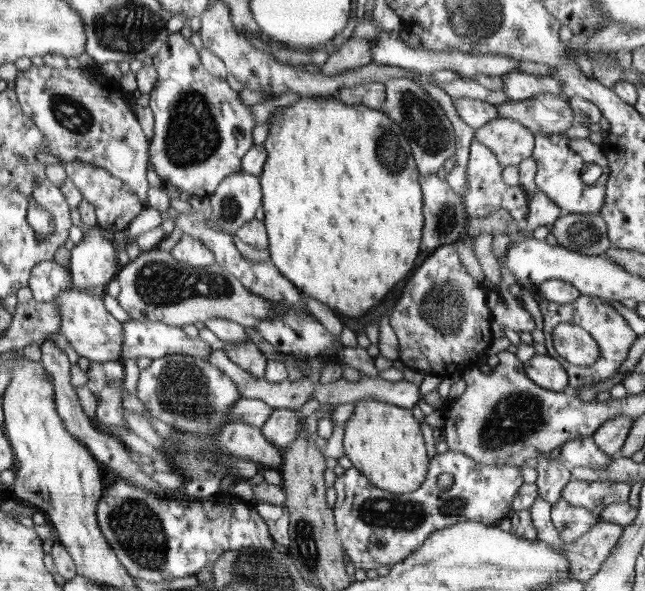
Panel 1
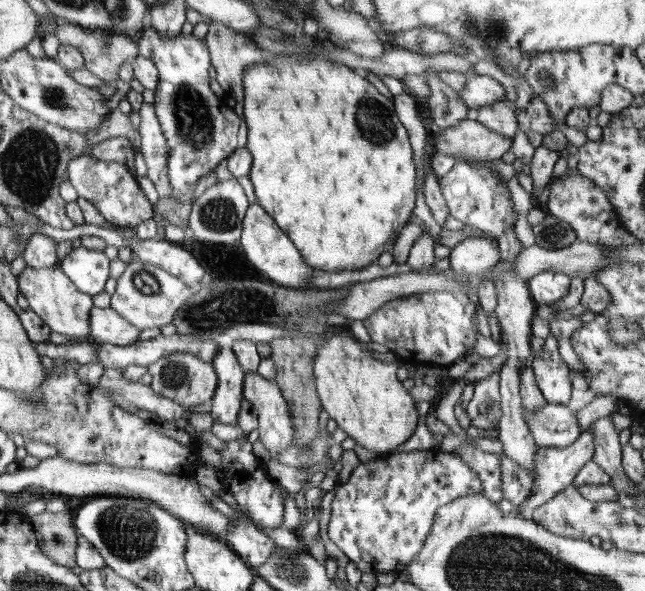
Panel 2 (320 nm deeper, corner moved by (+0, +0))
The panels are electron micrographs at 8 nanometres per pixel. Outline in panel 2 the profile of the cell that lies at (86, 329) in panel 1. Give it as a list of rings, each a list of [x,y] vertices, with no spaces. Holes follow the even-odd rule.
[[[26,266],[22,276],[18,276],[17,284],[31,310],[41,315],[52,331],[66,334],[70,338],[79,338],[80,341],[87,336],[88,342],[91,342],[89,318],[90,309],[94,307],[92,297],[80,292],[60,267],[34,270],[34,267]]]

